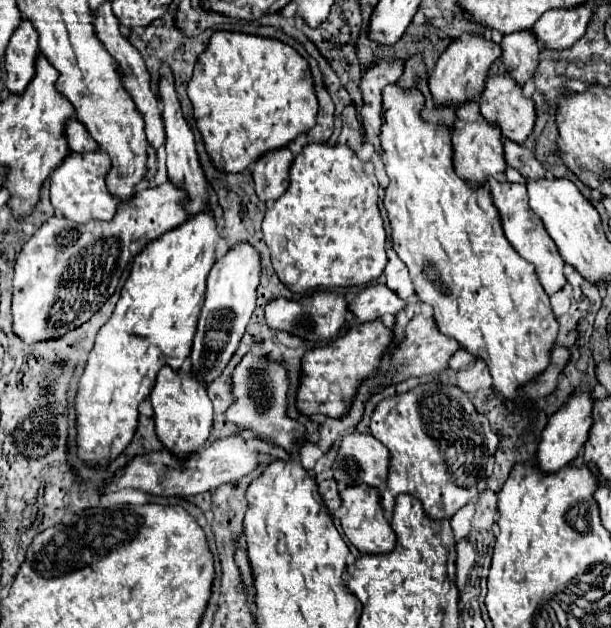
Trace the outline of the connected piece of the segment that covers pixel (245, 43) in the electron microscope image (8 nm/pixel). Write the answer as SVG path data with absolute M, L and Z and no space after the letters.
M216 31L196 61L188 97L212 165L224 173L242 173L258 159L250 167L258 199L270 203L282 197L294 159L286 145L316 125L318 99L306 59L276 39Z

